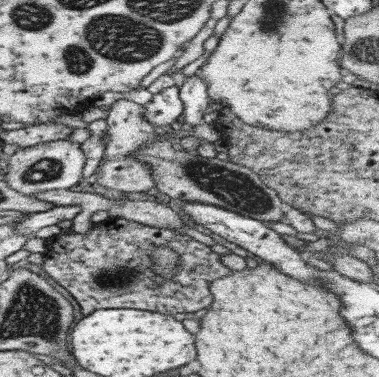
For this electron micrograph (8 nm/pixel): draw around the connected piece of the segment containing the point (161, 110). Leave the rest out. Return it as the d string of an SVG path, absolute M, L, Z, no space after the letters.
M171 85L163 92L153 94L149 103L143 106L141 117L154 127L167 127L175 122L179 115L182 115L182 102L178 97L178 88Z

